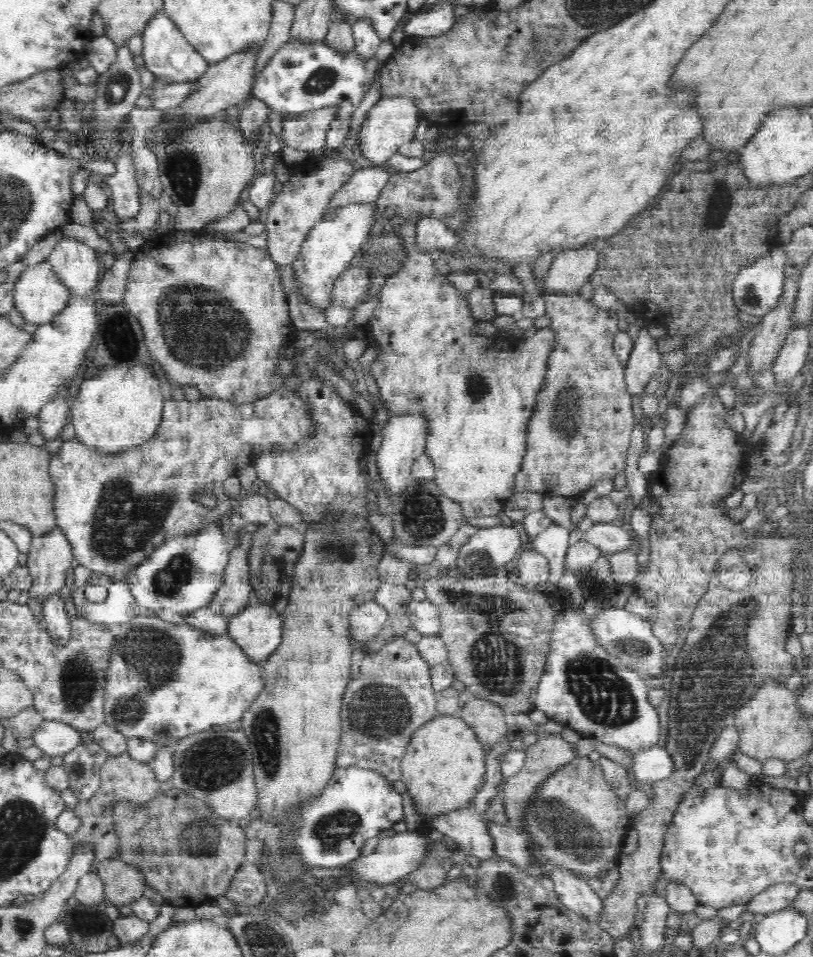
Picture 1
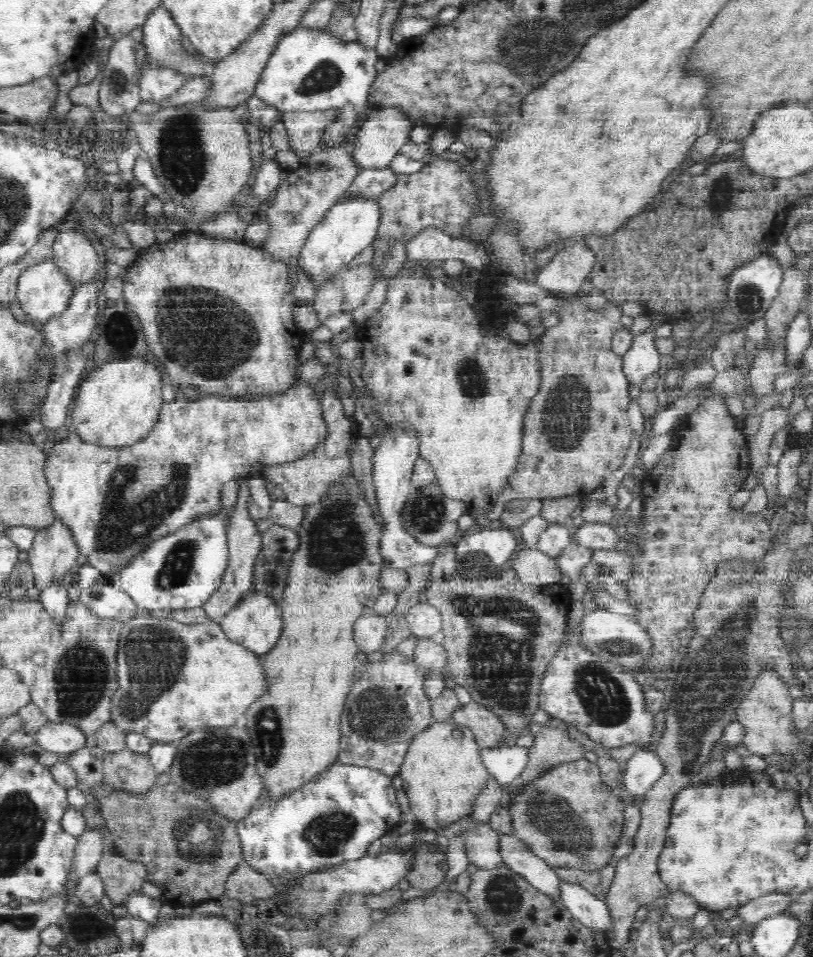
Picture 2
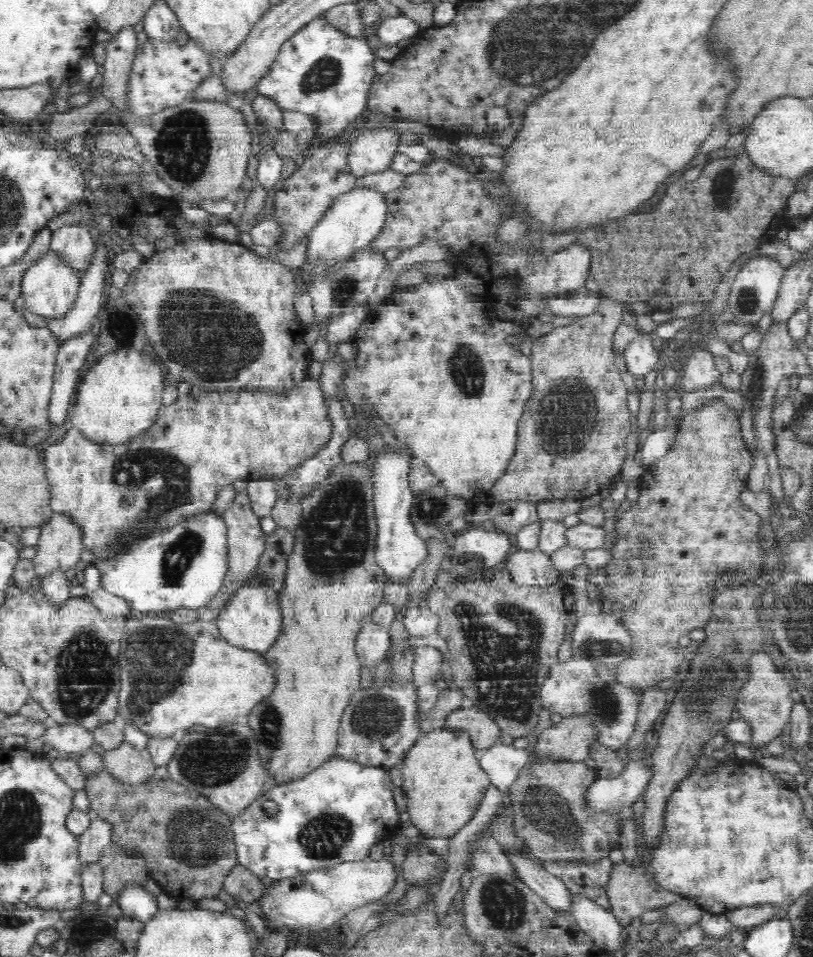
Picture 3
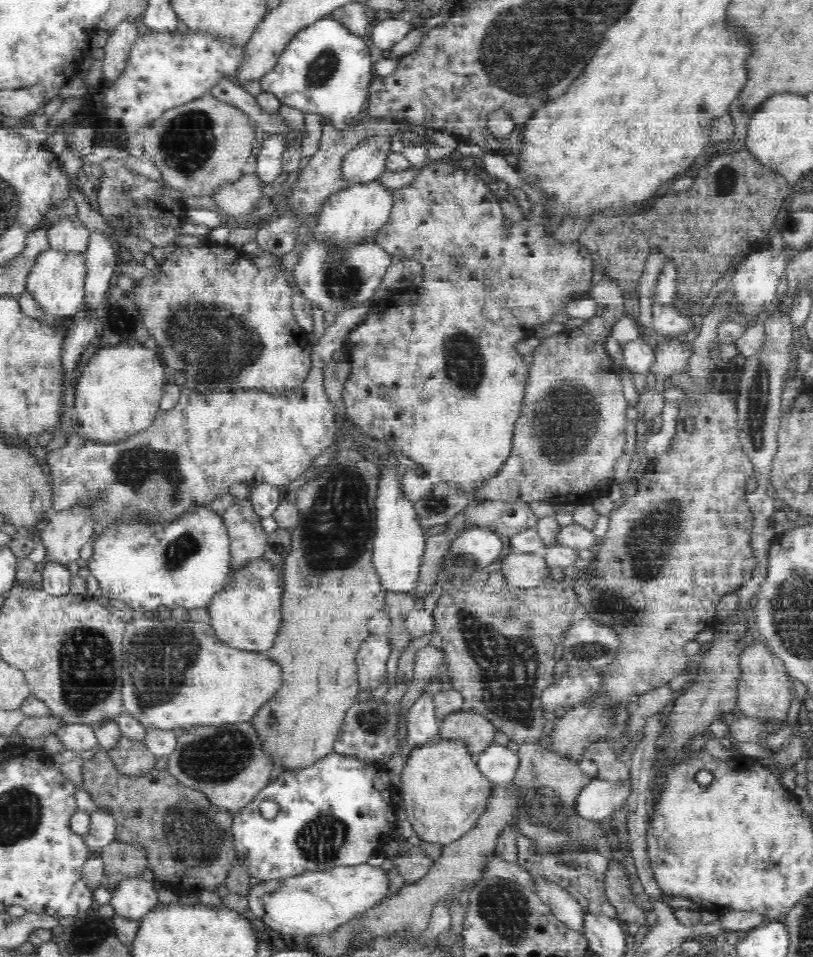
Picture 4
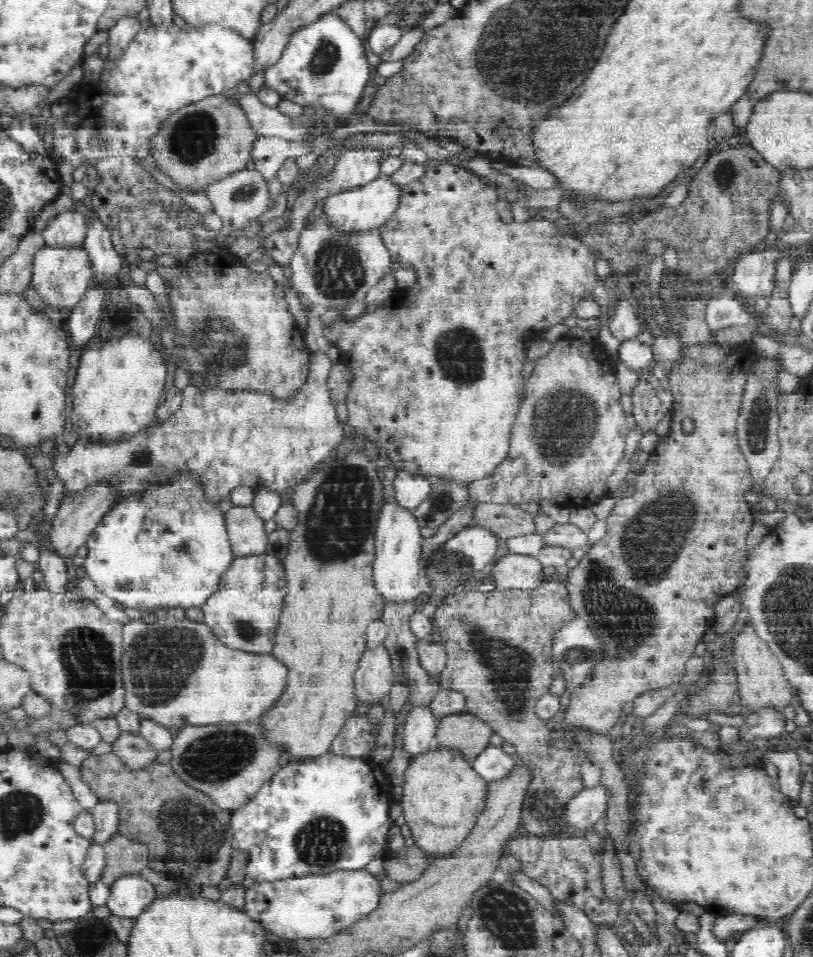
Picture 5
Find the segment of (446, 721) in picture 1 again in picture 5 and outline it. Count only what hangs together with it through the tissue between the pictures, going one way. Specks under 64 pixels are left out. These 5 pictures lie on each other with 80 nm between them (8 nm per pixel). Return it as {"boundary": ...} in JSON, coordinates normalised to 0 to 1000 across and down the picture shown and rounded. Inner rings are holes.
{"boundary":[[[533,781],[526,786],[509,790],[497,809],[492,839],[498,861],[503,863],[510,882],[523,890],[529,901],[555,894],[573,878],[587,860],[588,852],[595,846],[600,833],[600,817],[567,788],[561,782]]]}

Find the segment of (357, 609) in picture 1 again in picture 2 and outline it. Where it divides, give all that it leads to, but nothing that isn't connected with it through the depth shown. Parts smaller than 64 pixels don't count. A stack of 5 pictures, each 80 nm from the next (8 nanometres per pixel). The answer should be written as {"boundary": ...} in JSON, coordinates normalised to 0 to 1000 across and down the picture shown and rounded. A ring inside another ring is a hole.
{"boundary":[[[461,634],[443,642],[443,646],[435,648],[435,671],[440,679],[446,682],[461,682],[469,680],[465,675],[471,673],[472,660],[475,660],[475,647]]]}

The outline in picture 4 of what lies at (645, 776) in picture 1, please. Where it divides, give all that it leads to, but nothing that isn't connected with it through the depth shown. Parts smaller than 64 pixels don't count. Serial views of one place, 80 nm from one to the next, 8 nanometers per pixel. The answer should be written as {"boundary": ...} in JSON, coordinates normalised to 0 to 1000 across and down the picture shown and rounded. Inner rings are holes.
{"boundary":[[[728,814],[710,832],[708,847],[720,857],[743,858],[753,847],[768,844],[776,827],[776,815],[748,817]]]}

